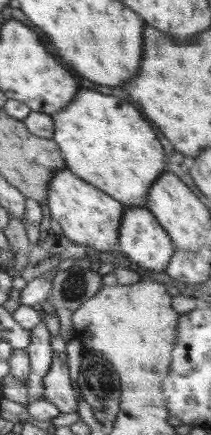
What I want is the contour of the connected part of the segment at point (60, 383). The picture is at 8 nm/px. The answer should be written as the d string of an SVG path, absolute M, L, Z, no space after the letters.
M50 335L51 350L53 350L53 356L51 358L51 368L49 372L43 378L43 394L42 398L54 404L59 408L59 412L64 416L69 412L78 412L77 410L77 398L75 397L75 391L71 386L71 380L69 379L69 366L67 364L67 351L65 340L60 335L53 337Z

